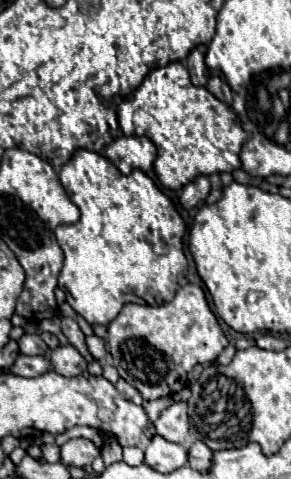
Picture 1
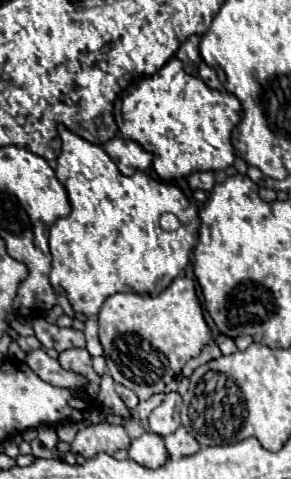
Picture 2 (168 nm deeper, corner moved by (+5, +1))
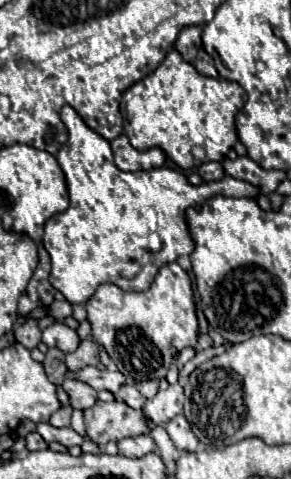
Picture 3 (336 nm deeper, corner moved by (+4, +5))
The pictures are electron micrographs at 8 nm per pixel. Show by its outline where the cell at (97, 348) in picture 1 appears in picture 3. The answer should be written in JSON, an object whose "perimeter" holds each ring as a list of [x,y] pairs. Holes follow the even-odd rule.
{"perimeter":[[[54,322],[52,326],[42,330],[42,342],[50,348],[58,348],[62,352],[72,352],[78,348],[80,338],[78,338],[76,330],[68,328],[62,322]]]}

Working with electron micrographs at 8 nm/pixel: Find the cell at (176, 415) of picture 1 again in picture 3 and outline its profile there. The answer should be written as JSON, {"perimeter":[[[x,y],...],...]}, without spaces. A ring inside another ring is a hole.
{"perimeter":[[[170,384],[166,390],[158,390],[158,394],[144,404],[144,414],[154,424],[166,424],[174,416],[182,414],[184,406],[184,390],[180,384]]]}

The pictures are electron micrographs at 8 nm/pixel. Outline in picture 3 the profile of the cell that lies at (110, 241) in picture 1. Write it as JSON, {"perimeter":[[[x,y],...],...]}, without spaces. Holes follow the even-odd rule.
{"perimeter":[[[64,106],[60,110],[60,118],[68,128],[68,142],[58,152],[58,164],[66,176],[66,186],[70,192],[70,206],[66,212],[54,214],[44,228],[44,248],[52,258],[50,284],[66,296],[70,304],[84,304],[98,284],[116,284],[122,290],[148,290],[158,268],[174,262],[182,254],[190,254],[194,250],[188,226],[186,226],[186,208],[200,206],[200,196],[196,188],[188,184],[184,178],[172,178],[166,170],[166,178],[158,178],[158,168],[148,172],[122,172],[114,164],[114,156],[110,150],[110,142],[104,140],[98,132],[94,132],[86,122],[76,114],[72,106]],[[154,206],[162,214],[160,220],[154,218]]]}

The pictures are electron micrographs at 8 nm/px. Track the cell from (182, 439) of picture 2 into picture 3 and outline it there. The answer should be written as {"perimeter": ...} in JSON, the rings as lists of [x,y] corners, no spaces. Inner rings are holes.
{"perimeter":[[[180,414],[176,418],[172,418],[172,422],[166,424],[166,432],[170,434],[174,446],[182,452],[196,452],[198,450],[198,438],[192,434],[190,424],[186,422],[186,418]]]}

